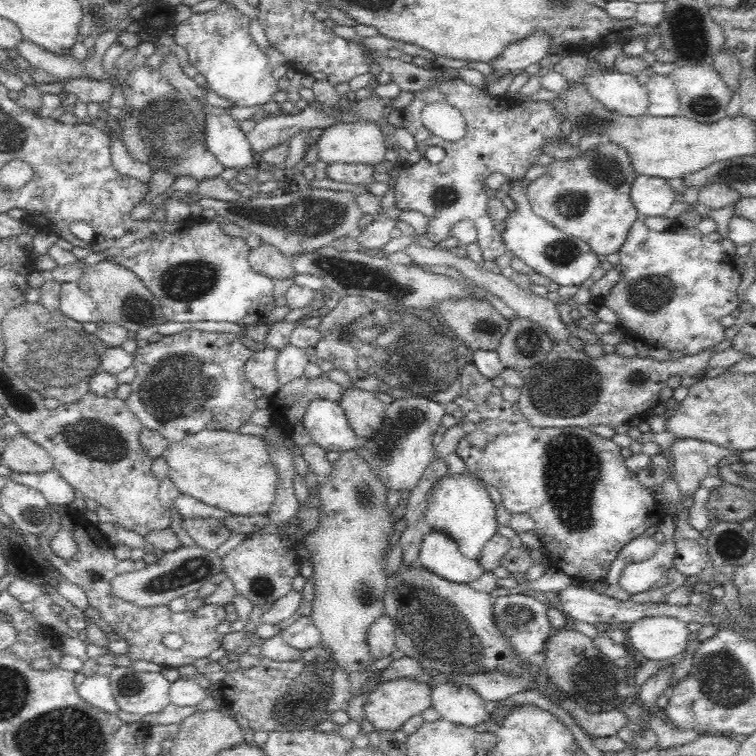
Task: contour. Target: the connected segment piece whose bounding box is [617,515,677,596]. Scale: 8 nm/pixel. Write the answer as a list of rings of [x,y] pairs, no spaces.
[[[666,515],[658,526],[665,540],[659,544],[656,554],[648,560],[626,566],[617,582],[630,596],[645,593],[662,582],[661,578],[674,566],[674,559],[677,558],[675,523]]]

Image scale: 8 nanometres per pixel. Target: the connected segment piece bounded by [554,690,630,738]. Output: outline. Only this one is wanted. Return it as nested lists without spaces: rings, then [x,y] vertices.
[[[557,690],[554,696],[560,697],[561,706],[574,717],[574,720],[581,726],[581,730],[588,736],[600,736],[602,738],[617,735],[622,728],[626,728],[630,720],[628,716],[618,709],[610,712],[601,712],[598,714],[590,714],[585,706],[564,697]]]

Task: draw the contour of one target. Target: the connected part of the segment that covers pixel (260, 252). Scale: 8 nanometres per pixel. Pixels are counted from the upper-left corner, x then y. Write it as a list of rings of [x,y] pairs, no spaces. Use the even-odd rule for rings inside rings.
[[[267,242],[251,250],[249,261],[252,269],[276,281],[290,278],[295,274],[294,259]]]

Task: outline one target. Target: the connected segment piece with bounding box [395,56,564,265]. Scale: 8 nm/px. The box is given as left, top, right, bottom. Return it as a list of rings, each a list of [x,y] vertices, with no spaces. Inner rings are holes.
[[[410,59],[417,68],[433,72],[434,84],[414,92],[412,102],[400,110],[403,127],[414,137],[415,149],[421,154],[418,163],[403,167],[395,189],[395,204],[402,211],[416,210],[428,218],[427,238],[441,244],[452,237],[451,230],[461,221],[472,222],[477,243],[484,260],[491,261],[507,253],[500,233],[494,229],[494,221],[489,215],[489,200],[485,188],[486,179],[491,174],[502,174],[512,181],[524,179],[524,174],[542,154],[542,146],[547,141],[562,136],[563,116],[553,102],[532,101],[515,106],[506,106],[501,97],[491,97],[484,90],[469,85],[460,77],[443,78],[436,73],[439,69],[435,60]],[[444,102],[460,111],[466,124],[465,136],[457,142],[449,142],[430,133],[424,127],[422,111],[425,106]],[[432,146],[444,148],[446,156],[437,165],[430,163],[424,153]]]

